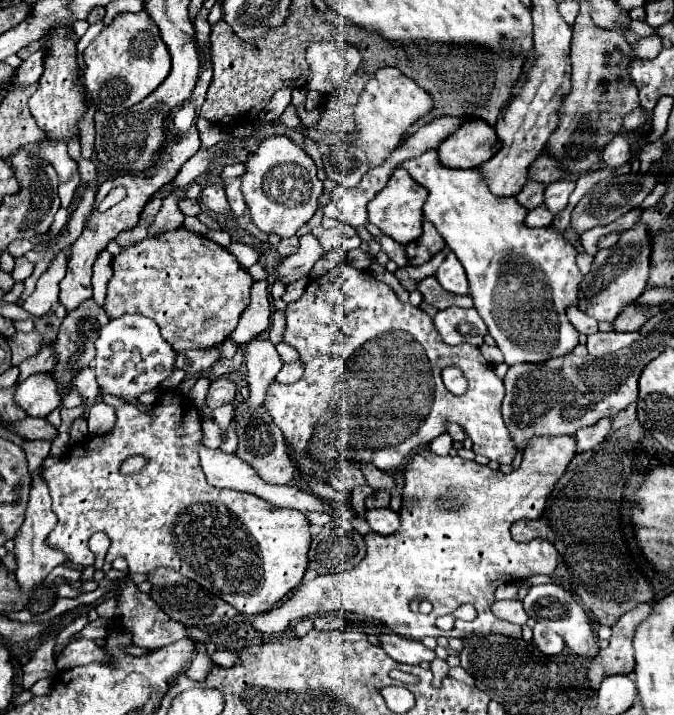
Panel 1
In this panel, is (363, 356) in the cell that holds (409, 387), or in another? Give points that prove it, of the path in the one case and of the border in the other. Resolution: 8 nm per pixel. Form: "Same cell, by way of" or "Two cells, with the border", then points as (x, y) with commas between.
Same cell, by way of (382, 386)

